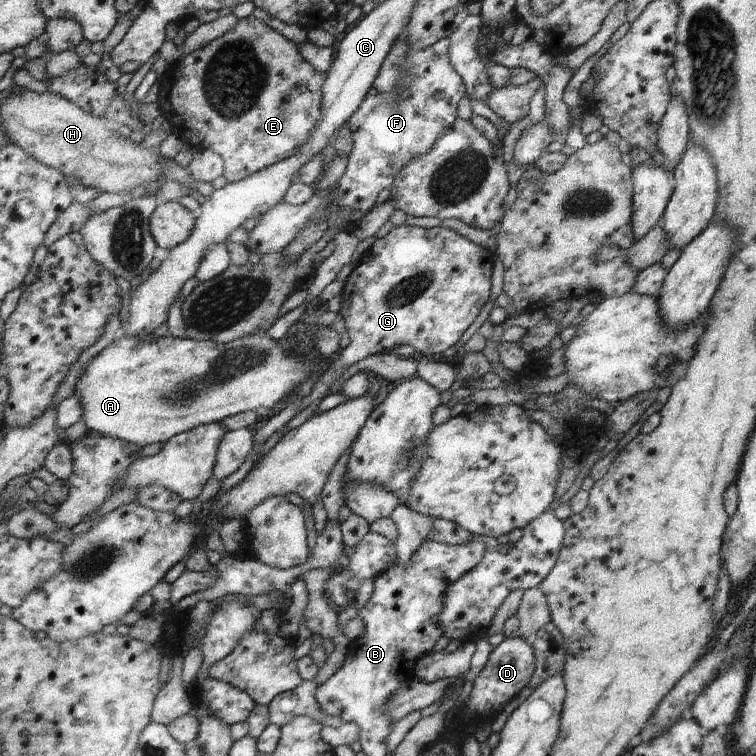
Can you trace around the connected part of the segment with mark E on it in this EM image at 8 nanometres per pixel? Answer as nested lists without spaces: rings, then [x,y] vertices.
[[[252,15],[240,19],[237,26],[229,30],[224,36],[221,36],[221,38],[211,42],[208,47],[201,48],[195,53],[179,60],[178,68],[179,71],[173,70],[171,78],[165,82],[165,87],[169,87],[169,92],[166,96],[167,102],[163,102],[161,110],[173,122],[173,126],[183,134],[183,140],[187,140],[187,142],[190,142],[192,146],[197,148],[213,150],[225,160],[224,177],[228,183],[244,180],[253,174],[257,174],[257,172],[261,172],[261,170],[265,170],[265,168],[269,168],[269,166],[273,166],[273,164],[278,164],[297,154],[303,147],[303,144],[306,144],[307,140],[311,139],[311,132],[314,131],[319,120],[322,120],[323,88],[326,85],[328,74],[319,71],[313,64],[310,64],[299,51],[298,44],[287,40],[283,34],[279,34],[277,30],[273,30],[271,26],[267,26],[265,22],[257,20]]]

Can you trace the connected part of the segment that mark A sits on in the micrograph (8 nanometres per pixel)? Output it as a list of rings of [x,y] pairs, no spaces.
[[[251,335],[231,343],[197,341],[173,336],[139,340],[124,336],[98,354],[83,370],[75,394],[83,400],[83,418],[88,430],[139,447],[153,443],[167,443],[182,433],[202,425],[222,422],[243,412],[255,412],[259,407],[270,407],[297,391],[307,379],[319,384],[331,370],[322,371],[307,355],[286,356],[279,342],[263,336]]]

